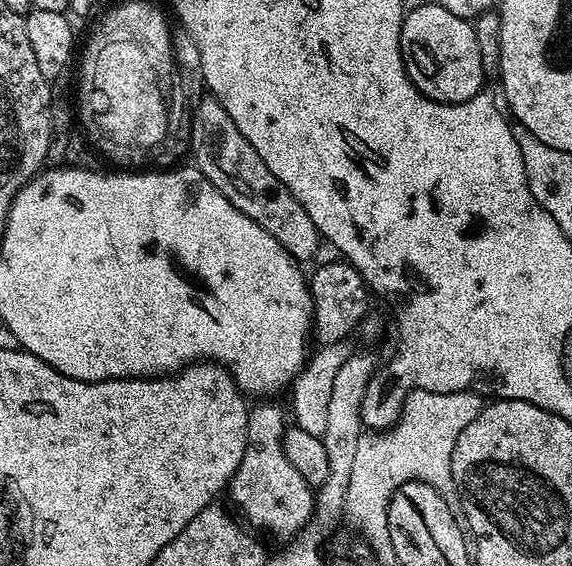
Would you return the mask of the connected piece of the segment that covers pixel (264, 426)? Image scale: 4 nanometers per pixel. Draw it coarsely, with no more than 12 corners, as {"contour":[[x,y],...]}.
{"contour":[[250,407],[227,496],[250,529],[288,542],[315,488],[287,458],[287,412]]}

